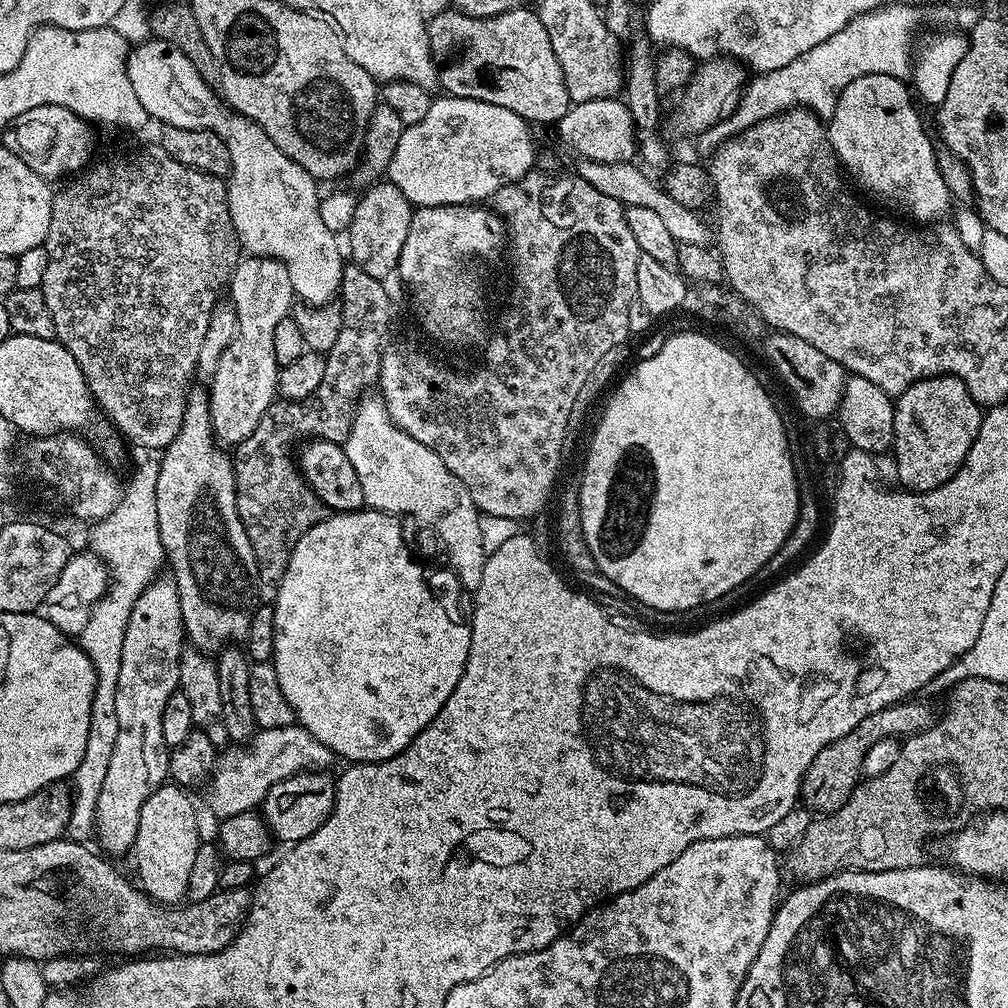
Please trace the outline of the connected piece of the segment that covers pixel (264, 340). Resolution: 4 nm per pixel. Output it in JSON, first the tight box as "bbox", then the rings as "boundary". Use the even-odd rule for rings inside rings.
{"bbox":[207,255,294,446],"boundary":[[[245,255],[232,272],[230,299],[238,314],[238,334],[219,359],[207,389],[212,433],[224,446],[250,438],[262,414],[277,399],[281,365],[274,358],[274,329],[294,307],[290,274],[274,258]]]}

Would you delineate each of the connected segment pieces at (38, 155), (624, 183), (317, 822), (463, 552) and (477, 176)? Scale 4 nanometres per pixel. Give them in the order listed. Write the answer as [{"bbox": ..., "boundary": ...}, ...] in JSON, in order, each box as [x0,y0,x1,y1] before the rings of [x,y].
[{"bbox":[2,104,92,182],"boundary":[[[43,104],[23,112],[3,133],[2,144],[18,158],[22,158],[22,162],[26,162],[34,174],[52,182],[55,176],[68,178],[79,173],[89,163],[88,155],[92,152],[91,130],[89,121],[66,110],[66,106]]]},{"bbox":[576,160,710,244],"boundary":[[[580,160],[576,168],[576,174],[588,182],[594,190],[609,195],[610,198],[618,200],[625,207],[643,206],[649,207],[665,222],[667,230],[676,242],[681,244],[706,244],[710,238],[710,228],[699,217],[695,209],[682,206],[680,202],[670,198],[668,192],[661,185],[656,185],[646,176],[648,175],[637,163],[628,161],[626,163],[600,163],[593,160]]]},{"bbox":[262,771,336,846],"boundary":[[[331,771],[323,772],[299,772],[290,778],[286,778],[282,782],[275,784],[266,794],[262,805],[262,815],[264,823],[268,825],[268,830],[272,834],[273,841],[284,843],[284,846],[297,844],[299,840],[310,838],[310,834],[314,834],[314,830],[318,830],[318,826],[322,826],[326,822],[326,818],[332,813],[332,803],[336,797],[336,780]]]},{"bbox":[343,395,489,590],"boundary":[[[361,395],[352,414],[352,428],[343,442],[346,458],[358,474],[365,505],[374,512],[390,512],[400,518],[413,516],[429,524],[444,543],[461,586],[475,590],[478,582],[482,582],[482,570],[489,553],[482,546],[478,527],[482,513],[470,498],[470,490],[446,470],[446,462],[442,462],[430,446],[422,446],[422,442],[394,426],[379,395],[368,395]]]},{"bbox":[386,95,538,208],"boundary":[[[437,95],[430,110],[426,110],[426,118],[407,125],[402,138],[398,138],[398,150],[394,150],[386,173],[387,183],[398,186],[416,208],[487,201],[484,200],[487,196],[488,199],[495,197],[497,192],[523,180],[537,167],[538,147],[532,141],[531,130],[529,121],[514,114],[514,110],[506,110],[506,106],[494,106],[494,102],[478,102],[474,98]]]}]

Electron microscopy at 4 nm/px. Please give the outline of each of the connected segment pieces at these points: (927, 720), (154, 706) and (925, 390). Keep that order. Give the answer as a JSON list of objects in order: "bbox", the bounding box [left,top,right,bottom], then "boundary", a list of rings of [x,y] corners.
[{"bbox":[800,698,934,814],"boundary":[[[909,698],[901,703],[892,704],[889,708],[878,710],[878,714],[870,714],[862,718],[850,734],[838,738],[830,746],[826,746],[814,758],[800,783],[800,800],[808,808],[813,808],[816,814],[831,814],[837,812],[841,806],[852,796],[857,784],[861,783],[864,770],[864,759],[870,754],[870,746],[879,740],[893,738],[907,738],[916,735],[917,732],[925,732],[934,722],[932,708],[923,704],[920,698]]]},{"bbox":[94,574,185,856],"boundary":[[[164,574],[152,581],[146,586],[146,590],[142,590],[142,594],[138,598],[138,602],[134,602],[134,610],[130,610],[130,620],[126,622],[126,636],[122,638],[122,664],[118,666],[118,682],[114,690],[114,710],[118,714],[118,738],[114,738],[114,755],[110,757],[110,767],[106,769],[106,779],[102,781],[102,794],[98,794],[98,806],[96,807],[96,826],[94,829],[95,839],[100,839],[99,847],[105,853],[113,852],[114,855],[120,856],[131,853],[132,843],[138,834],[138,814],[142,810],[142,802],[146,802],[146,798],[150,798],[150,794],[155,788],[160,787],[169,779],[168,774],[168,758],[170,749],[162,738],[162,710],[166,706],[166,702],[170,698],[170,694],[174,694],[180,687],[180,675],[178,674],[178,666],[180,665],[180,653],[182,645],[185,641],[184,623],[182,622],[182,610],[180,609],[180,599],[178,598],[178,590],[176,582],[171,575]]]},{"bbox":[890,376,982,492],"boundary":[[[926,376],[895,397],[894,403],[894,438],[890,452],[896,455],[899,487],[925,492],[950,482],[980,433],[982,408],[974,402],[970,390],[966,390],[966,382],[956,376]]]}]

